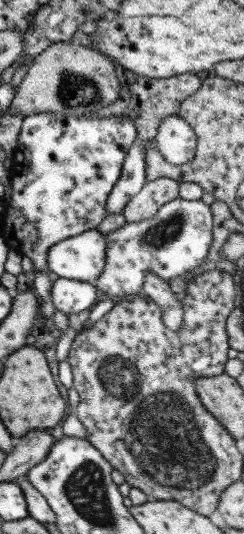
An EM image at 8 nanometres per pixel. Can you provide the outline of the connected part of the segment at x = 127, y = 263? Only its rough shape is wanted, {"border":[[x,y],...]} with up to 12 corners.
{"border":[[181,197],[106,234],[95,286],[117,302],[206,259],[214,220]]}

